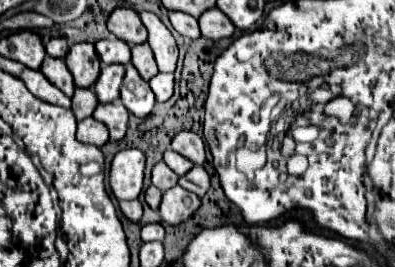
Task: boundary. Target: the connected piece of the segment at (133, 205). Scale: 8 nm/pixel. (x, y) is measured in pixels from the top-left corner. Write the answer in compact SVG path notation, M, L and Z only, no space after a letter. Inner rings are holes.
M129 200L129 202L119 202L119 208L123 212L123 216L131 222L139 222L141 214L143 214L143 208L141 208L141 202L139 200Z

